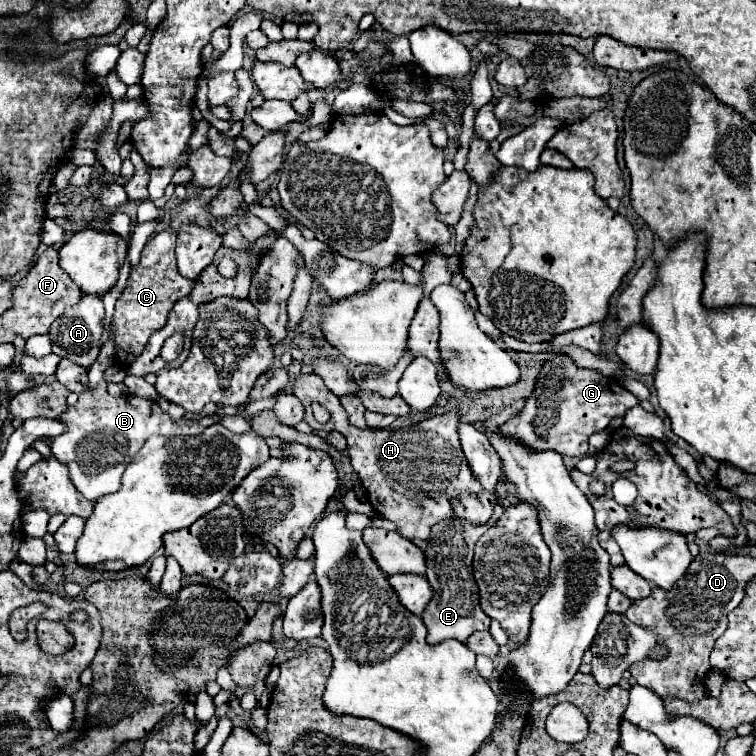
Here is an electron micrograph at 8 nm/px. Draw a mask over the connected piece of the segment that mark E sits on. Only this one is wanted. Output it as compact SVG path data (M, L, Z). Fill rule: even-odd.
M452 518L452 520L442 520L440 524L432 526L432 536L430 536L430 546L424 550L426 554L426 564L428 572L426 578L432 586L432 600L426 606L422 620L428 628L426 640L430 644L454 638L460 642L466 642L470 634L478 630L488 630L490 618L482 612L480 600L478 600L478 588L472 576L472 556L474 556L474 544L476 540L494 524L494 518L484 524L484 526L472 526L464 520Z

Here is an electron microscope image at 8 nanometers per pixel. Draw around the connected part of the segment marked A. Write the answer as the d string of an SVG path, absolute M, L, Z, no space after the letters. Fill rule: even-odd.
M84 294L78 306L66 308L64 314L54 320L54 324L50 326L50 338L52 338L52 352L72 360L74 364L82 366L82 368L90 368L98 354L100 354L100 338L102 338L102 330L104 330L104 306L102 306L102 298L100 296L90 296Z

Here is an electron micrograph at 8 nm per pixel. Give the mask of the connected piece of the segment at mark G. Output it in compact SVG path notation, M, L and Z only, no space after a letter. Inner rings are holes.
M564 354L562 366L552 360L542 364L534 392L526 398L524 406L502 424L502 430L506 436L516 436L534 450L552 448L566 456L582 456L588 452L588 438L592 434L606 430L614 418L624 416L624 412L636 404L638 398L626 388L616 386L612 378L598 370L580 368ZM614 388L620 388L620 392Z

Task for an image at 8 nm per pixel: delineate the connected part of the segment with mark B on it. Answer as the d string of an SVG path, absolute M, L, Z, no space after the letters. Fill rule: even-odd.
M102 380L94 392L80 394L78 402L74 406L70 406L68 412L60 418L68 426L68 432L62 434L62 436L50 438L50 448L52 448L52 454L56 456L56 460L62 462L70 470L70 480L80 490L80 494L84 498L88 498L90 502L96 502L100 496L112 494L112 492L116 492L116 490L122 488L122 472L124 472L126 464L132 462L132 458L138 454L138 450L144 446L144 442L150 436L158 434L158 436L166 436L168 438L168 436L178 436L178 434L200 434L206 426L214 424L220 416L222 414L218 410L216 416L200 418L200 420L184 418L182 422L176 424L176 422L172 422L168 418L168 414L164 414L160 410L160 406L154 400L138 398L138 396L132 396L132 394L126 394L126 396L120 396L120 398L110 396L108 390L106 390L106 380Z

